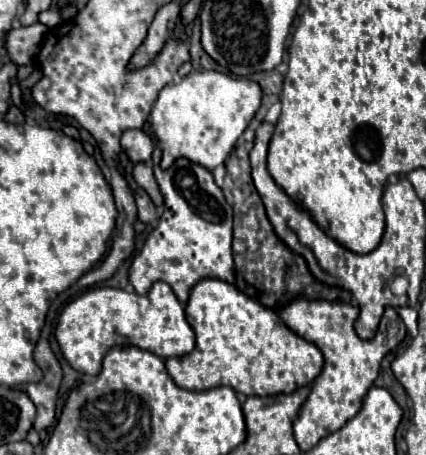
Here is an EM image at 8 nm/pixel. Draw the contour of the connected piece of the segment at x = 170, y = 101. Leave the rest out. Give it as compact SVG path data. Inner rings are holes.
M192 71L184 79L166 85L154 103L150 123L162 147L162 169L186 157L192 163L214 171L234 149L238 137L254 119L260 107L260 85L250 79L232 79L218 71Z

